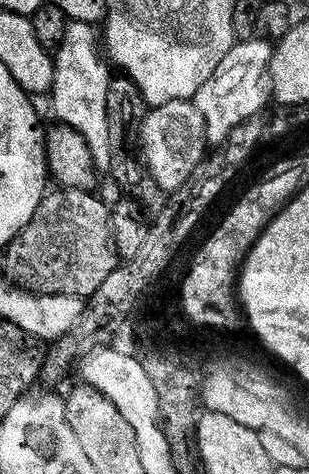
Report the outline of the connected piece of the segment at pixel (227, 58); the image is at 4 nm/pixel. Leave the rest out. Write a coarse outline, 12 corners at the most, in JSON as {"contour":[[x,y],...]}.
{"contour":[[264,38],[234,42],[191,102],[205,137],[228,134],[270,102]]}

